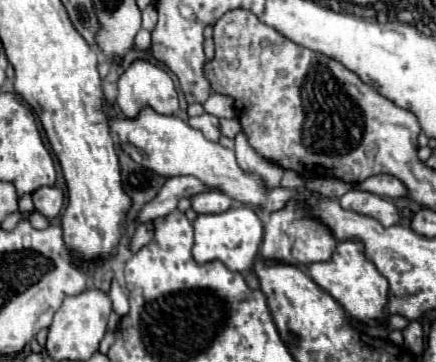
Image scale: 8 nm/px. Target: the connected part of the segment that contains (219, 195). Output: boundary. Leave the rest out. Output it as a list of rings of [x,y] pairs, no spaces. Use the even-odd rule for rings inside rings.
[[[209,190],[209,192],[201,192],[201,194],[193,196],[191,204],[197,214],[219,214],[219,212],[229,210],[233,206],[233,200],[229,196],[225,196],[223,192]]]

